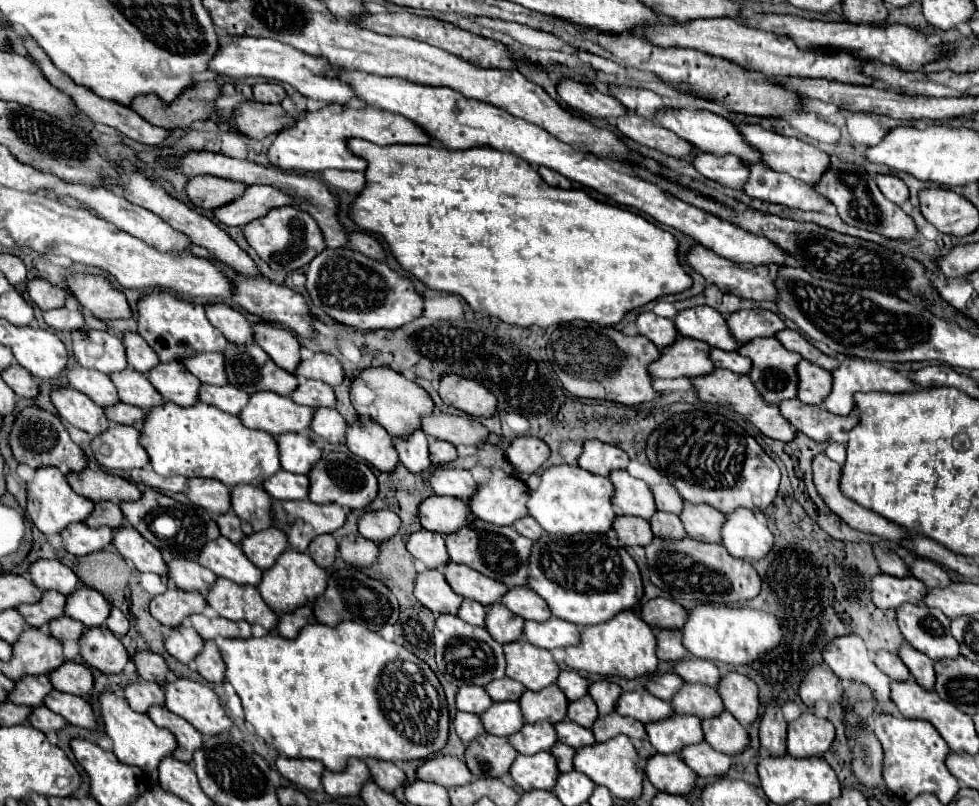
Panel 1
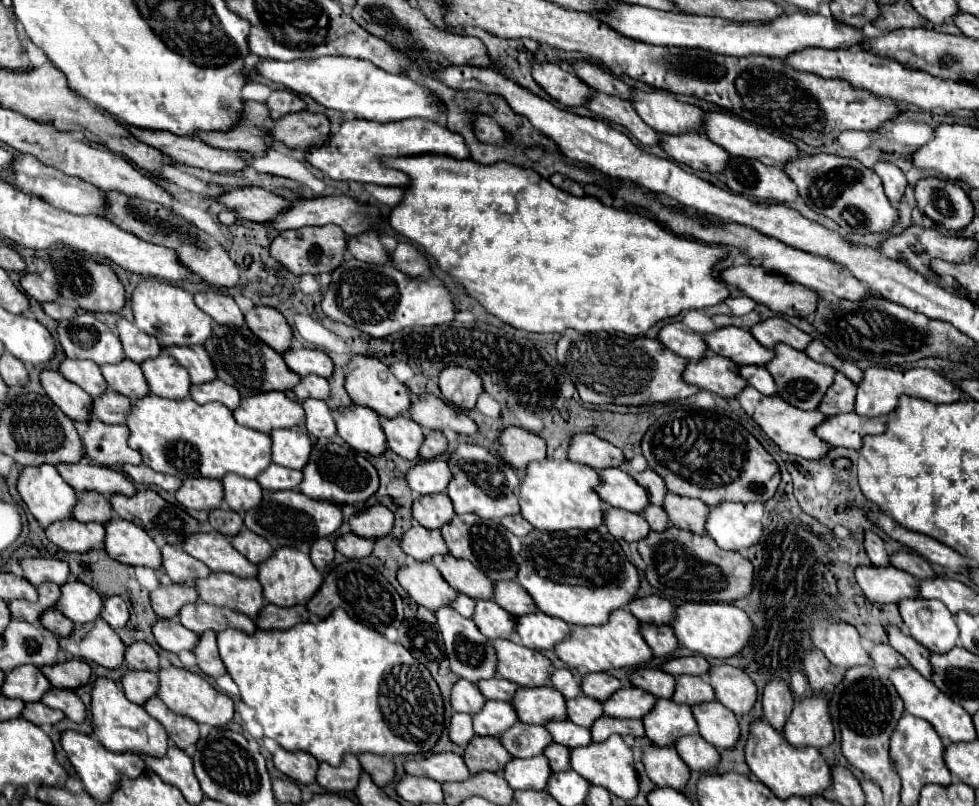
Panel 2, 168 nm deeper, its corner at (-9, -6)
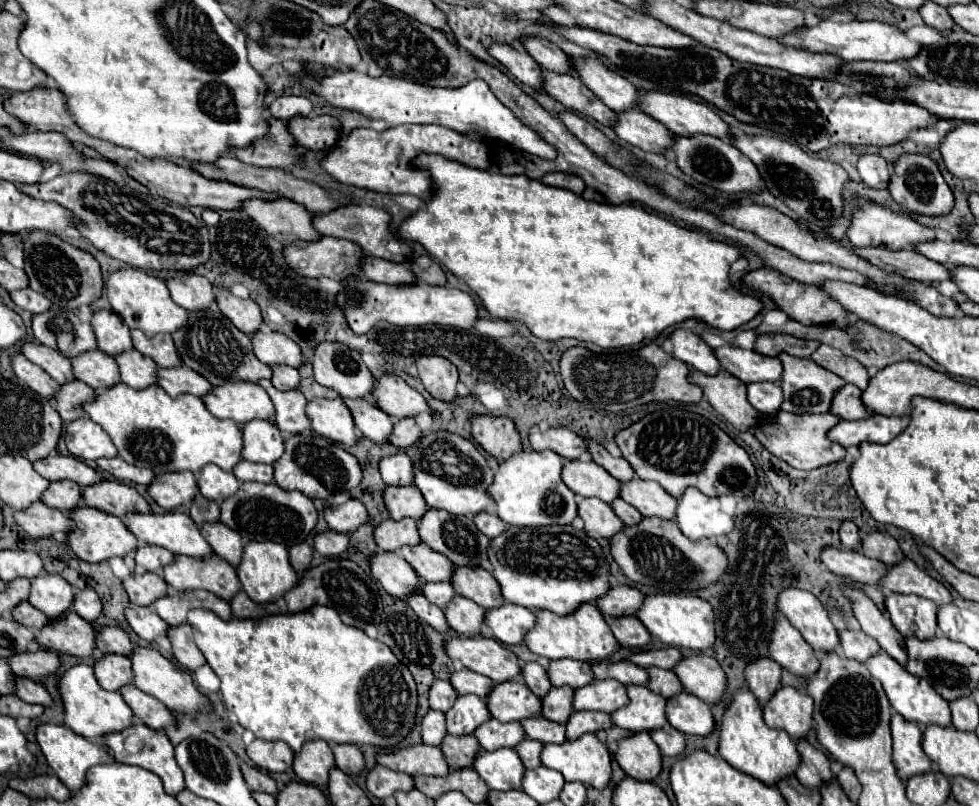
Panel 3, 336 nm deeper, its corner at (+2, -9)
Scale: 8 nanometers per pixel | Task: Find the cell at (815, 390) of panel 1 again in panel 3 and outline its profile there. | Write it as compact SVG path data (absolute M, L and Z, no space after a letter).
M844 384L840 390L836 390L830 404L830 414L844 420L866 418L868 412L864 412L864 404L860 404L860 390L852 384Z

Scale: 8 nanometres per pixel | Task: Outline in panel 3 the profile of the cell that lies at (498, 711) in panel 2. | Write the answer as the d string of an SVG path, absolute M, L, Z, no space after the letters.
M458 696L454 706L446 714L446 726L448 732L454 736L466 736L472 734L480 724L488 722L490 710L486 700L478 696Z

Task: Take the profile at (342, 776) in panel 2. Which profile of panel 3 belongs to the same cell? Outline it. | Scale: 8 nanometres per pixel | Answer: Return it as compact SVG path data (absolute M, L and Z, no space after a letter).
M316 740L312 744L306 744L304 752L296 754L296 764L292 768L302 782L326 786L332 766L336 766L332 748L324 744L324 740Z

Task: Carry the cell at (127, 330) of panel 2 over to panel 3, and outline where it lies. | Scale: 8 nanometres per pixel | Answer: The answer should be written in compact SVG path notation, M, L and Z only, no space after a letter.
M106 310L94 312L92 328L96 332L98 348L108 356L118 356L134 348L130 328L114 312L106 312Z

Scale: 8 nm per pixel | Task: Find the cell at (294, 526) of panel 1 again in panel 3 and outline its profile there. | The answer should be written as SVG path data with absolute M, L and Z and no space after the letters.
M260 482L240 484L240 492L224 500L220 504L220 510L222 510L220 522L236 530L246 544L254 540L256 542L272 540L290 548L290 542L294 546L308 540L318 522L318 510L308 496L304 496L302 492L286 492L276 484L260 484Z

